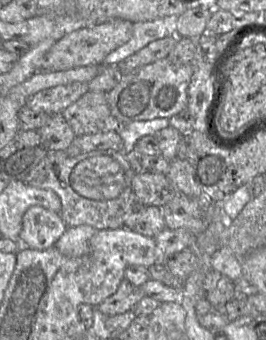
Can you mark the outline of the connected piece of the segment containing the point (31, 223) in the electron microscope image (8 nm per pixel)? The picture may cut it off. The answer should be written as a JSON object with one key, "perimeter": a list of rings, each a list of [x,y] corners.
{"perimeter":[[[31,206],[22,217],[18,241],[32,249],[48,249],[55,245],[66,228],[59,213],[41,206]]]}

